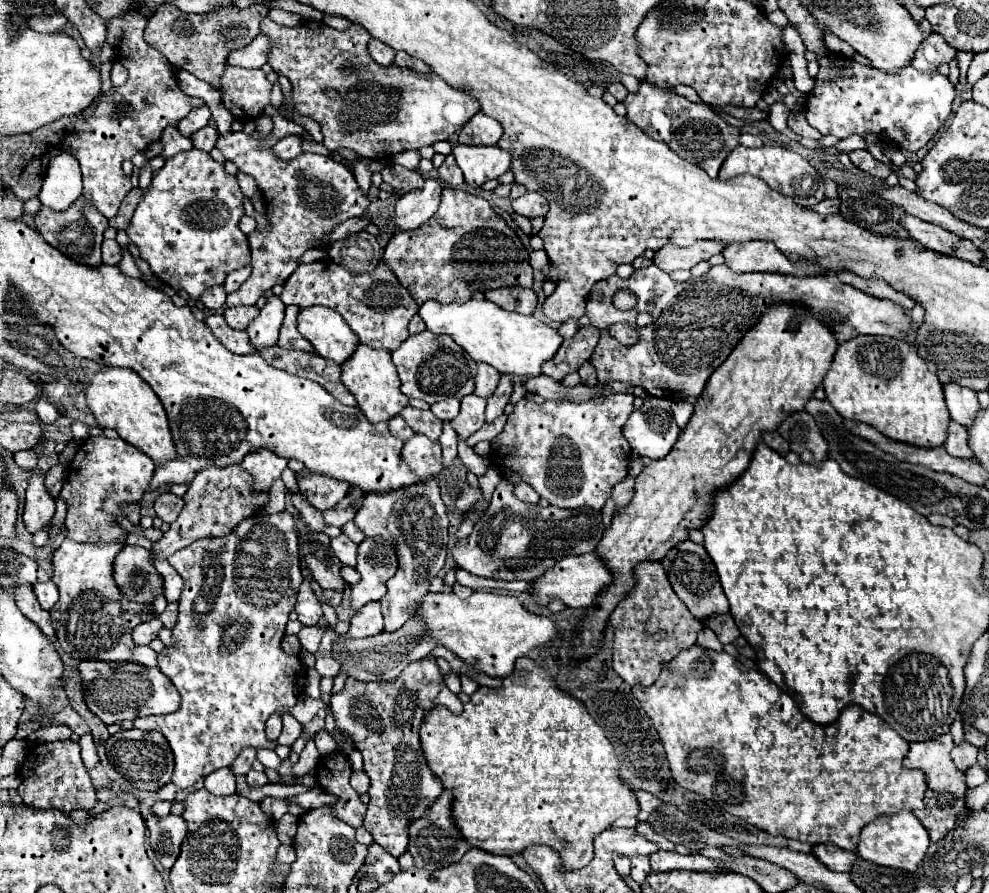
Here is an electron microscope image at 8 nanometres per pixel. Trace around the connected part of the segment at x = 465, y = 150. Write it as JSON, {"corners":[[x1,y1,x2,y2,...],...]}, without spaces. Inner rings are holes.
{"corners":[[455,144,453,156,465,174,465,182,471,186,481,186,485,180,499,178,511,166,511,154,503,152,499,146]]}

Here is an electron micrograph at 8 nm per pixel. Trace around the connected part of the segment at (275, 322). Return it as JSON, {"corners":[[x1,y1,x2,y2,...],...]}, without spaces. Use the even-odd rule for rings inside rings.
{"corners":[[273,294,267,296,267,304,261,308,259,316,247,328,251,344,257,350,277,344,279,328,283,324,283,310,285,310,285,304,279,300,279,296,273,296]]}

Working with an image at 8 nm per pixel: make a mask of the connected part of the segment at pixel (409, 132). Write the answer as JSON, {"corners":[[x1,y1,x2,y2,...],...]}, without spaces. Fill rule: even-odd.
{"corners":[[263,18,261,34,271,40,267,62,277,74,285,74,293,86,291,96,287,98,289,106,303,116,319,122,323,130,323,146,327,150,349,148,363,158,383,160,389,154,399,154,413,148,433,146,439,140,449,140,455,132,467,124,471,116,479,112,479,104,467,96,467,92,459,92,451,88,437,74,417,74,409,68,399,66,379,66,371,60,367,52,369,32,357,24,351,24,347,30,329,28,323,22,305,22,295,28,279,26,271,18],[325,90,341,90,337,96,327,96]]}

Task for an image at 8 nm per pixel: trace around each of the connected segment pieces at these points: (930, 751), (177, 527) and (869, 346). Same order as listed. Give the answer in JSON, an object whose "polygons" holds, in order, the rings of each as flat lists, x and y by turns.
{"polygons":[[[951,734,939,736,939,740,927,740,927,742,913,742,909,744,909,752,903,758,903,764,907,768,919,768,925,772,927,778,927,792,925,792,925,808,915,810,913,814,919,818,919,822,925,826,925,830,931,836,931,842,941,840,949,830,955,828,955,818,965,808,965,774,951,764,949,752,953,750,953,738]],[[233,464,227,468,205,468,203,472,197,472,183,500,185,500,185,506,179,518,171,524,171,528,163,534,163,538,153,544,151,548,153,558,155,556,169,558,173,552,205,536,227,536,227,532,231,532,235,524,255,514,257,508,265,506,269,500,269,494,259,496,259,492,251,492,251,476,247,476,241,464]],[[857,336,849,342,843,342,835,352,833,364,823,380,823,388,827,400,843,418,869,424,895,442,919,448,937,448,947,440,949,412,943,400,943,384,935,374,927,372,927,366,919,354,903,340,885,336]]]}

